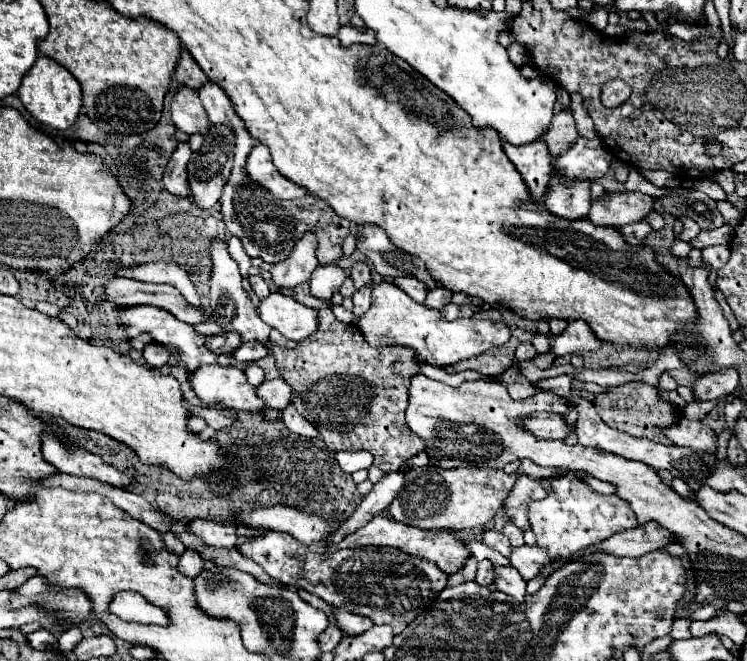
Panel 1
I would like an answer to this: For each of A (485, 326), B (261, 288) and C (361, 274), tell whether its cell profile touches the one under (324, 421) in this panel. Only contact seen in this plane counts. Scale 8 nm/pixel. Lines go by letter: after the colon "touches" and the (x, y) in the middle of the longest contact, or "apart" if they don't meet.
A: touches (385, 345)
B: apart
C: apart

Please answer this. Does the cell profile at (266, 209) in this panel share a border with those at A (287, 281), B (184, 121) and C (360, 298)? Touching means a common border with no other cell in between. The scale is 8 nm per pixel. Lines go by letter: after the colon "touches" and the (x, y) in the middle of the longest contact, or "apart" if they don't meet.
A: touches (299, 239)
B: touches (203, 107)
C: apart

